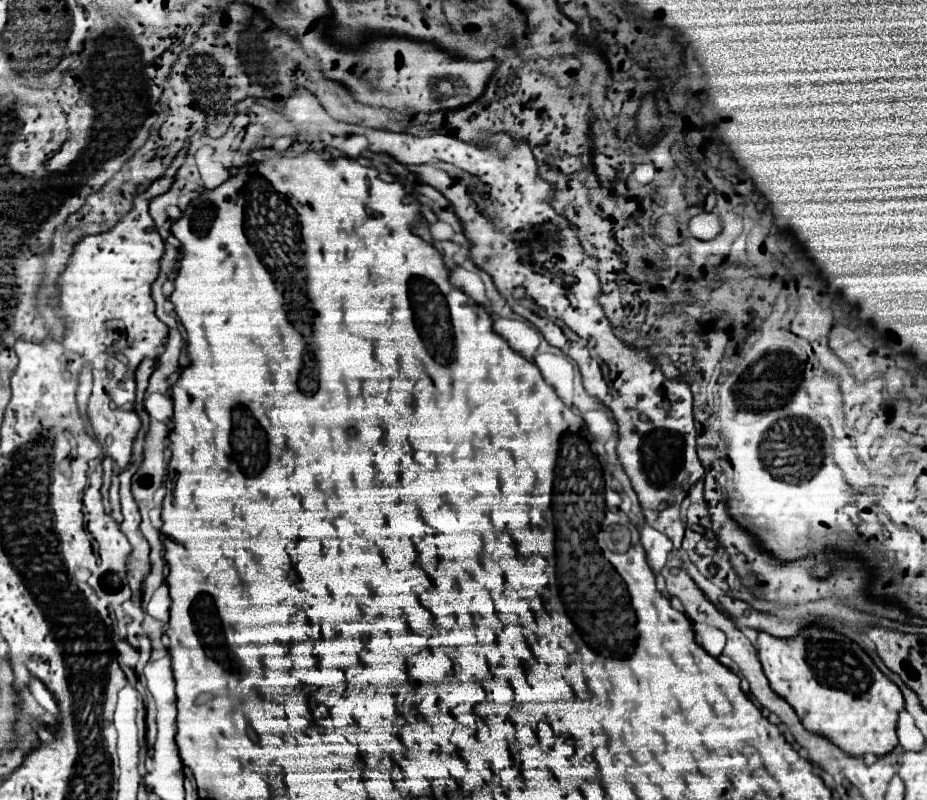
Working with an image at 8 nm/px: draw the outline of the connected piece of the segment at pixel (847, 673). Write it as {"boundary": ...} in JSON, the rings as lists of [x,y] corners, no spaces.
{"boundary":[[[809,623],[797,631],[793,637],[775,637],[765,631],[757,633],[757,657],[763,665],[763,671],[773,687],[775,693],[783,695],[787,703],[797,711],[801,723],[813,731],[829,737],[841,749],[849,751],[851,755],[885,755],[897,745],[897,715],[901,711],[903,695],[899,687],[879,671],[873,663],[869,653],[853,643],[843,633],[831,629],[825,623]]]}

